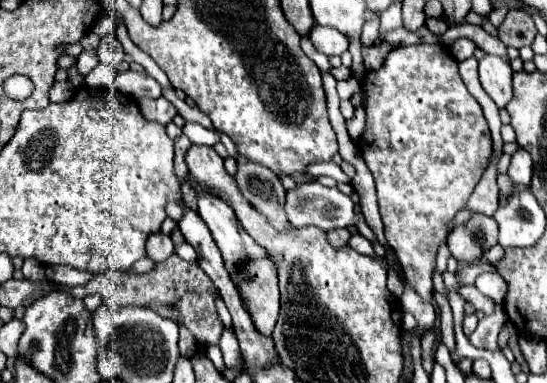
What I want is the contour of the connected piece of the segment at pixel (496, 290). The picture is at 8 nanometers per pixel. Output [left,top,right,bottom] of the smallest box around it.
[476,272,508,304]

